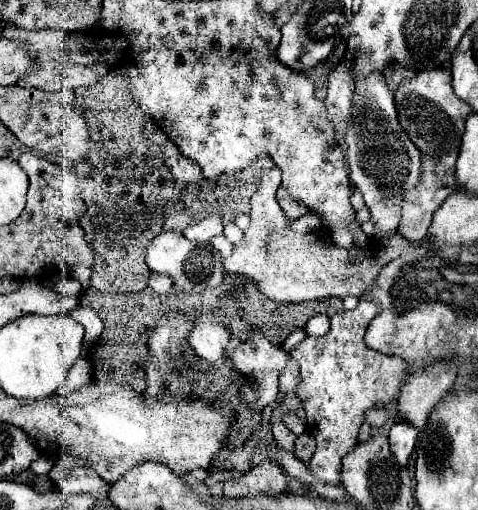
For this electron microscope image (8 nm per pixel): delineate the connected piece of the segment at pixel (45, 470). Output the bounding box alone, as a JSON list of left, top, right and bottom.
[31,456,53,474]

